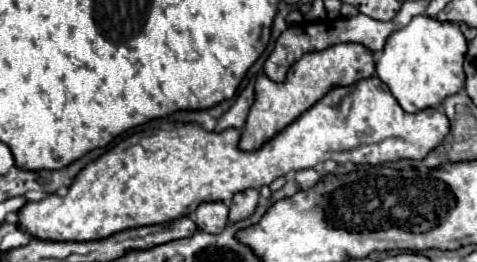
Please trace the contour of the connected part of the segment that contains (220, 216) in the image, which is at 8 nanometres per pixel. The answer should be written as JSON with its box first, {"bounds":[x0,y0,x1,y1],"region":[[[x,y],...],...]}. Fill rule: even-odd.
{"bounds":[194,201,228,235],"region":[[[220,201],[214,203],[202,203],[194,213],[194,223],[200,231],[210,231],[212,235],[218,235],[222,227],[228,223],[228,207]]]}

